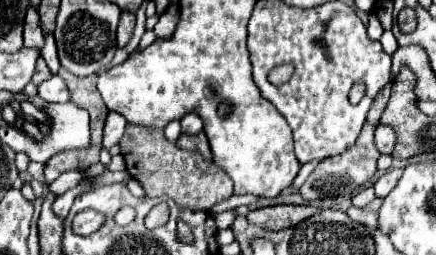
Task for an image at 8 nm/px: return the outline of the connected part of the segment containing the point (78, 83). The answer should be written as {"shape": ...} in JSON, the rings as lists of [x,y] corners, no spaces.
{"shape":[[[58,70],[58,76],[66,82],[70,90],[70,100],[90,112],[90,126],[92,126],[92,146],[102,144],[102,128],[108,114],[108,108],[104,106],[98,90],[96,90],[96,76],[80,78],[76,74],[70,74],[66,70]]]}

